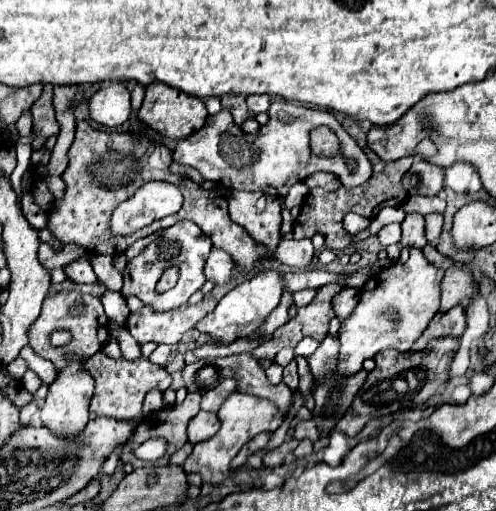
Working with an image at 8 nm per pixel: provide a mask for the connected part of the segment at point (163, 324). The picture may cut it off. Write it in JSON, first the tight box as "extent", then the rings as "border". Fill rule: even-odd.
{"extent":[126,297,218,345],"border":[[[206,297],[196,305],[184,305],[170,311],[154,311],[152,307],[142,307],[138,313],[130,313],[126,329],[142,345],[148,341],[174,345],[178,343],[202,317],[214,311],[218,299]]]}

